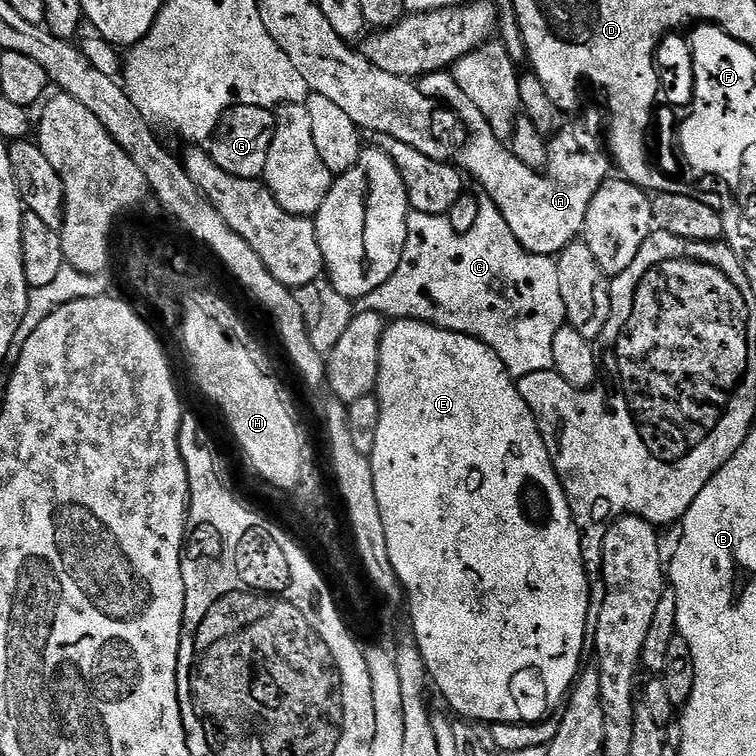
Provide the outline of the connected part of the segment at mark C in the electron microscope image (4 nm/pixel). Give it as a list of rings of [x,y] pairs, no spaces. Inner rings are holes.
[[[481,195],[479,202],[478,222],[474,222],[474,230],[469,232],[456,232],[447,216],[409,211],[406,246],[402,250],[398,270],[394,270],[394,274],[390,274],[378,290],[355,301],[355,311],[377,312],[392,320],[424,320],[427,324],[478,338],[490,346],[498,358],[502,358],[513,378],[553,371],[554,334],[558,334],[558,330],[566,324],[556,261],[551,256],[526,251],[518,238],[510,234],[506,218],[502,218],[498,206],[494,206],[490,197]]]

